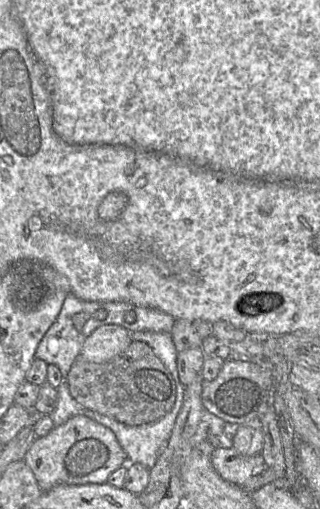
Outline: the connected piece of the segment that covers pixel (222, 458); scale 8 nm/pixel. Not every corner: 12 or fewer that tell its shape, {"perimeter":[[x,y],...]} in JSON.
{"perimeter":[[216,447],[211,463],[238,486],[266,468],[261,454]]}

